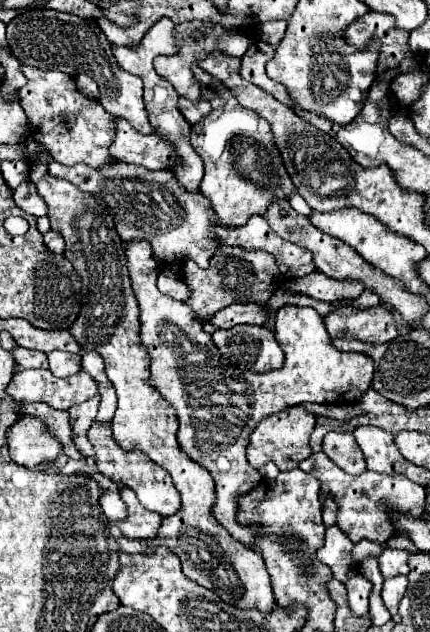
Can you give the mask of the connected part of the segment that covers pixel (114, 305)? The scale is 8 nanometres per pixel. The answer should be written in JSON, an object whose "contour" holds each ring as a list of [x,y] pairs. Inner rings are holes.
{"contour":[[[32,164],[30,180],[36,184],[38,194],[48,206],[52,230],[60,232],[66,240],[64,256],[72,262],[82,280],[84,304],[70,326],[70,334],[80,344],[82,352],[98,352],[106,364],[106,376],[118,394],[118,408],[112,418],[114,440],[126,450],[142,450],[166,468],[182,496],[182,508],[174,516],[164,518],[156,540],[146,540],[148,546],[166,546],[182,562],[182,572],[204,588],[214,590],[224,602],[240,610],[272,612],[276,598],[266,572],[264,560],[256,550],[244,548],[222,528],[210,514],[214,504],[214,480],[208,470],[196,466],[176,442],[176,414],[162,400],[162,396],[148,384],[148,354],[140,348],[138,304],[130,286],[126,270],[124,244],[112,224],[112,216],[86,192],[72,182],[48,176],[44,164]]]}

